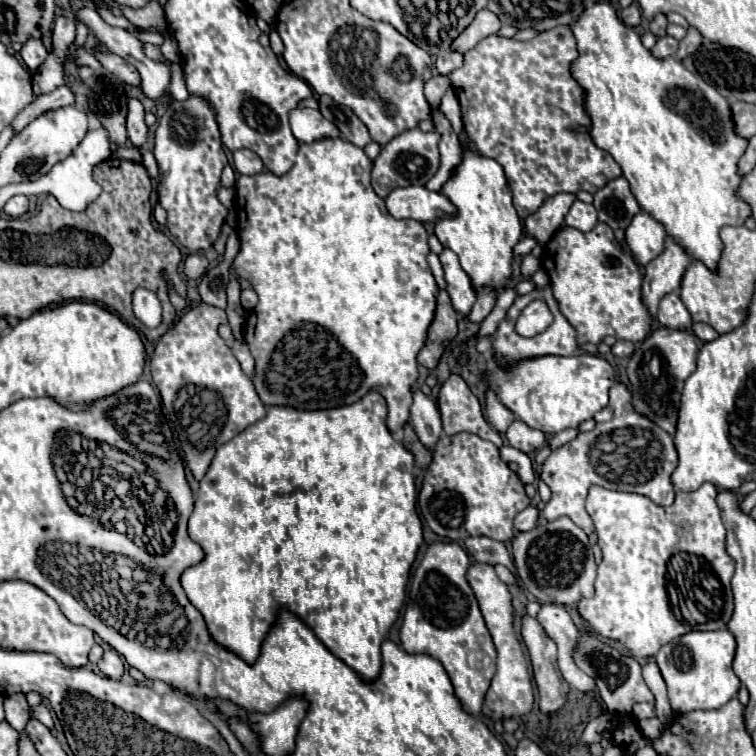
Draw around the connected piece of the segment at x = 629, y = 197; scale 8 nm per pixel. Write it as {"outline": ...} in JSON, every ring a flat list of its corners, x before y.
{"outline":[[624,176,610,180,594,194,594,208,600,222,622,230,626,230,630,220,640,212,640,206]]}

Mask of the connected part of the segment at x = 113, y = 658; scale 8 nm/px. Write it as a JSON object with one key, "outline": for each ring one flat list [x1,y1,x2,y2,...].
{"outline":[[114,650,104,652,104,656,98,662,98,668,100,668,100,672,104,676,108,676,112,680,120,680,122,678,122,672,124,672,124,664,122,664,118,652,114,652]]}

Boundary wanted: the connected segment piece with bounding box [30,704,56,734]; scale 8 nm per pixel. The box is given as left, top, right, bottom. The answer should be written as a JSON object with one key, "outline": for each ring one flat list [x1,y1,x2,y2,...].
{"outline":[[38,704,38,706,34,706,32,710,30,710,30,714,32,714,32,718,38,718,44,726,48,726,50,730,52,730,52,734,56,734,56,728,54,728,54,720,52,720,52,714,50,714,50,710,44,706,44,704]]}

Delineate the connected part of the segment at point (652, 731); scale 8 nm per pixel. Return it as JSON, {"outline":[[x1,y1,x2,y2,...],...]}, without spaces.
{"outline":[[652,716,652,718,646,718,646,720,638,720,638,726,650,738,656,738,662,732,662,728,664,728,662,722,658,720,658,716]]}

